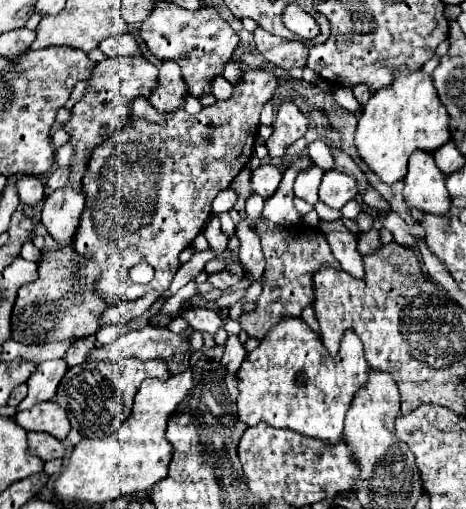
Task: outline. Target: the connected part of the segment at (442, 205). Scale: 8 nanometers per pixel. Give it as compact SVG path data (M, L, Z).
M416 150L408 162L408 174L404 178L406 202L430 214L446 214L450 210L450 194L444 186L444 174L440 174L432 154Z

